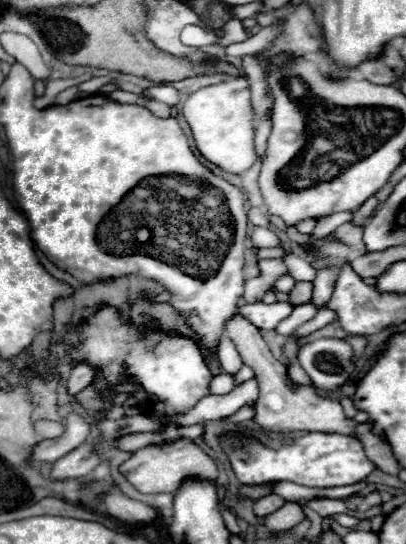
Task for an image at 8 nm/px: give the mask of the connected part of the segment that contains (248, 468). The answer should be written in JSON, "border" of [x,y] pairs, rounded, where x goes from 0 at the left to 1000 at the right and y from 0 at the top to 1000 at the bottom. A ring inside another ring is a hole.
{"border":[[[761,794],[736,801],[717,820],[692,820],[682,831],[643,820],[613,805],[584,805],[579,798],[559,798],[544,805],[544,820],[559,831],[574,868],[599,890],[643,890],[643,886],[687,886],[712,882],[746,893],[850,893],[899,882],[924,857],[904,846],[894,820],[869,801],[845,798],[796,798]]]}

